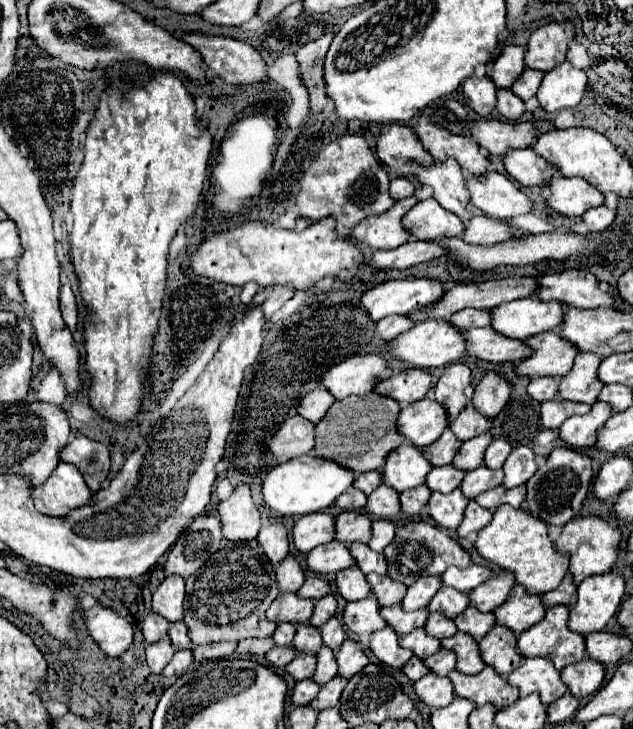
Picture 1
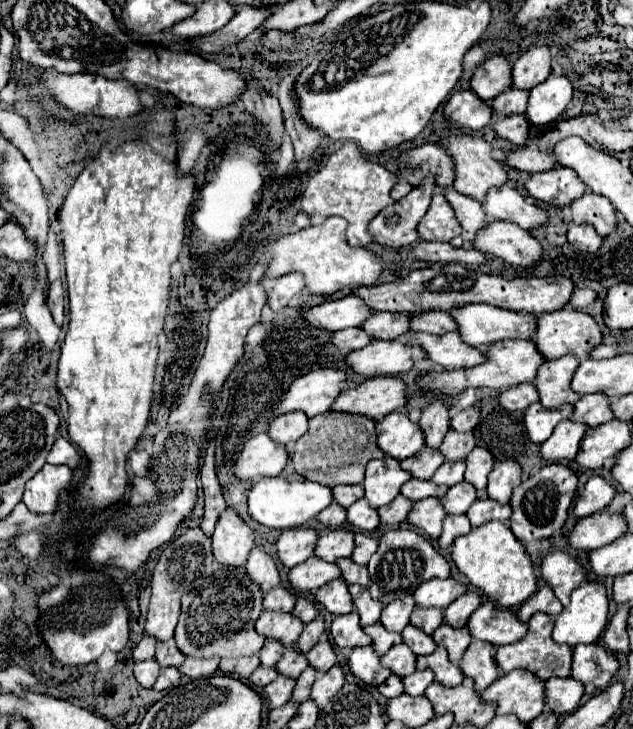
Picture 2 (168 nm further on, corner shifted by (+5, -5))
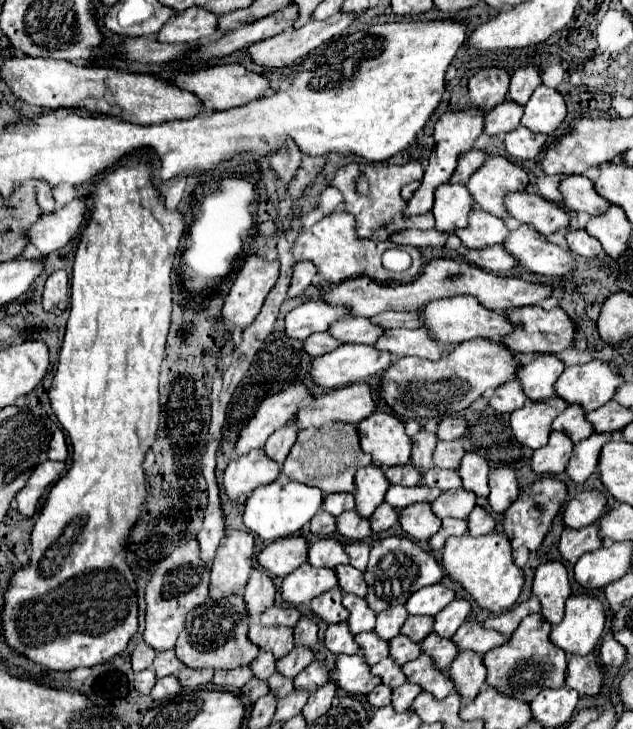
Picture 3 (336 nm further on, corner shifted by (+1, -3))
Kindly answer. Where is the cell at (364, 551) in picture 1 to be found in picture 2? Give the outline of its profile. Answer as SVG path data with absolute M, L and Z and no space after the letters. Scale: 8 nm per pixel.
M342 558L336 562L336 566L342 572L342 580L346 584L360 584L360 586L368 586L370 584L370 576L366 572L366 566L360 566L356 562L352 562L350 558Z

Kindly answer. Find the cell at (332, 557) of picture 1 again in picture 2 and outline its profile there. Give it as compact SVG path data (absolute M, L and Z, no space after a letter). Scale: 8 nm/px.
M316 556L308 558L306 562L298 564L298 568L292 568L288 572L288 580L290 580L292 588L300 590L300 592L318 590L320 586L324 586L336 578L340 578L336 564L328 564Z

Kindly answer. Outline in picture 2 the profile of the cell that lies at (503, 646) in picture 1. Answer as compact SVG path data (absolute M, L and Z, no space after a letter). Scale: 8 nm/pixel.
M472 640L460 660L462 674L474 680L476 692L486 690L498 678L498 666L494 662L494 646L482 640Z

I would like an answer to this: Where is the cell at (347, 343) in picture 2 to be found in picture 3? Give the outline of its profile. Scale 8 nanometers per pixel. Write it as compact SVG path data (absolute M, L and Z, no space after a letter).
M314 334L314 336L304 340L304 350L310 356L322 356L322 354L328 354L328 352L340 348L342 344L344 342L340 342L338 338L330 336L330 334Z

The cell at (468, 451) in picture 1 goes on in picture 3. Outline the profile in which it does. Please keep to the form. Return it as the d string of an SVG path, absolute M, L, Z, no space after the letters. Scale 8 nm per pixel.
M430 468L424 472L422 484L436 486L440 490L456 490L462 486L462 480L458 478L458 470L444 470L444 468Z

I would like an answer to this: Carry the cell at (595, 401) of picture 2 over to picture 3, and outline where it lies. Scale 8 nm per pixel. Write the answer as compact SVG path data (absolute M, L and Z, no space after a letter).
M570 404L554 422L552 422L552 430L562 430L566 432L572 442L580 442L582 438L590 436L594 432L594 426L586 420L586 412L580 404Z

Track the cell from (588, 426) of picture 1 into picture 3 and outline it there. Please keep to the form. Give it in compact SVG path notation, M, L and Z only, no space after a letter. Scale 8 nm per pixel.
M552 432L546 446L538 448L532 456L532 470L536 474L560 474L566 470L574 442L564 432Z

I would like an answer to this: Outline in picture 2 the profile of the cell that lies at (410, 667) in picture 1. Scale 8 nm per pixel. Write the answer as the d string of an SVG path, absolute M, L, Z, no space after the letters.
M390 676L384 684L380 684L378 686L378 692L384 696L384 698L394 698L394 696L400 696L402 692L404 692L404 686L402 686L402 678L398 678L398 676Z

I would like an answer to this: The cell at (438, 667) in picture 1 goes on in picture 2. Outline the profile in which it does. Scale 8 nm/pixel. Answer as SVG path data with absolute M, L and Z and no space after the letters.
M422 670L422 672L414 672L410 676L404 678L404 694L410 696L420 696L424 694L424 690L434 682L434 674L430 670Z

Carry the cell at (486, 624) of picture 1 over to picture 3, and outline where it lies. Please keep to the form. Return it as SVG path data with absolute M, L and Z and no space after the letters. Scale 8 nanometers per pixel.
M432 632L428 638L424 638L422 652L434 658L438 670L446 672L458 654L458 646L454 642L450 642L450 638L442 638Z

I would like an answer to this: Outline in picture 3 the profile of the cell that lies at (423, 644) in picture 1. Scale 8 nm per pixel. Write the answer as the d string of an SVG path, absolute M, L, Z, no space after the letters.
M384 658L382 662L374 664L372 674L380 676L382 682L392 686L392 688L398 688L398 686L402 686L406 682L406 674L402 672L402 666L396 664L392 658Z

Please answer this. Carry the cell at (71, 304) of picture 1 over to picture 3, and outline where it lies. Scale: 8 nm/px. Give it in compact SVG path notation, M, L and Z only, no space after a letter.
M56 270L48 276L44 286L42 304L46 312L52 312L56 316L66 312L68 306L68 274L64 270Z

